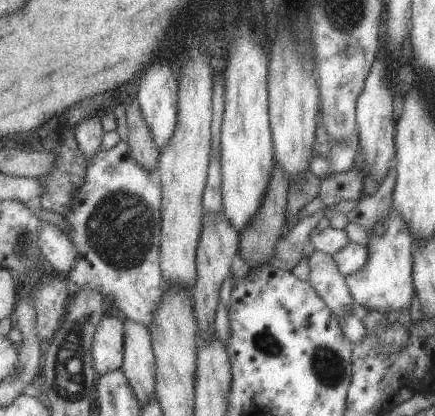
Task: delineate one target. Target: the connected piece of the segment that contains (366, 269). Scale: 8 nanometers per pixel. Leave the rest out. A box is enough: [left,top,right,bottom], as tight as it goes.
[344,208,415,315]

